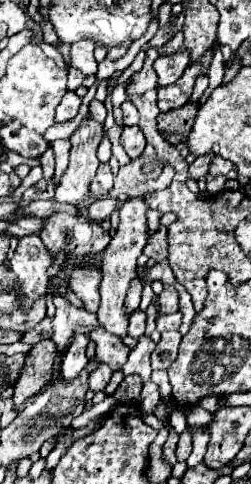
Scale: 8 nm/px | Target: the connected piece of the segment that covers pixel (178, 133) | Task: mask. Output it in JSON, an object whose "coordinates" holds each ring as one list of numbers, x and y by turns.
{"coordinates":[[188,102,184,108,186,108,186,110,174,110,174,112,162,114,160,134,162,134,170,144,186,142,188,126,184,128,184,124,182,124,184,120,186,120,188,124,194,124,194,118,196,118,196,112,198,112,198,104]]}

